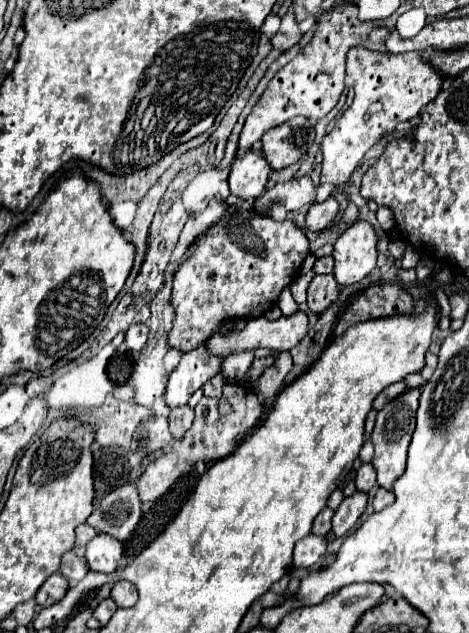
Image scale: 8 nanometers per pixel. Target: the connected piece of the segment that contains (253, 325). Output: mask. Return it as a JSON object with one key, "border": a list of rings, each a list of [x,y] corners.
{"border":[[[296,312],[292,316],[282,316],[274,322],[260,316],[260,318],[248,320],[248,326],[244,330],[236,330],[236,332],[228,332],[228,334],[214,334],[212,342],[206,342],[206,350],[210,354],[216,354],[222,360],[228,358],[230,354],[238,354],[238,352],[246,352],[246,350],[254,350],[254,348],[268,348],[274,352],[282,352],[282,350],[294,348],[306,336],[306,332],[308,332],[308,316],[304,312]]]}

